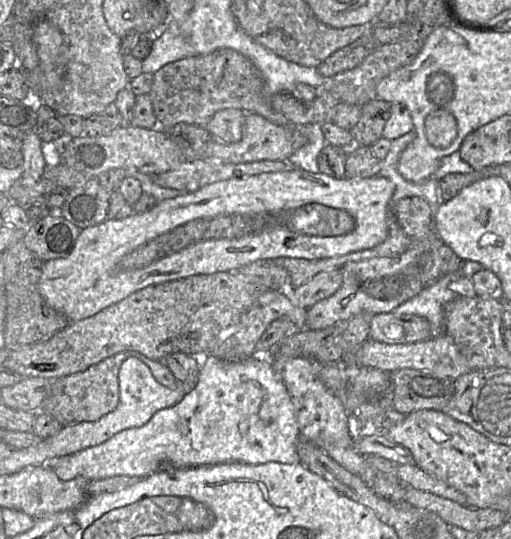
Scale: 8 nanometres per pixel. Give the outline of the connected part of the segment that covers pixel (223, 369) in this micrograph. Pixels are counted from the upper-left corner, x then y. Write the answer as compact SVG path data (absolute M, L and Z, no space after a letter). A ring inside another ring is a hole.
M211 355L200 358L197 384L180 402L157 411L143 426L125 429L102 444L64 455L46 464L62 480L85 477L90 481L118 475L144 478L161 471L176 472L182 468L227 462L252 465L265 462L301 463L296 450L299 429L294 404L267 356L252 356L239 361L226 361Z

